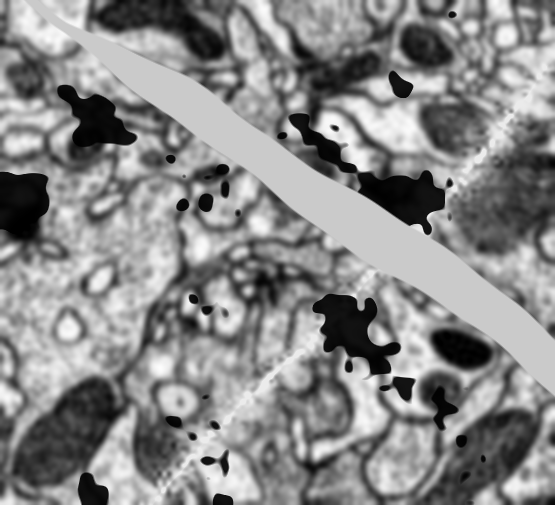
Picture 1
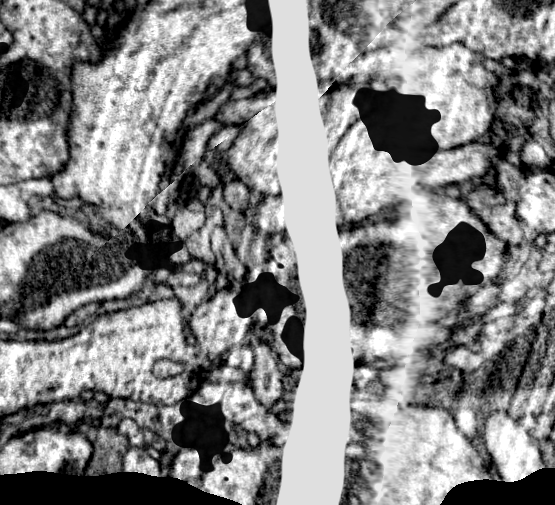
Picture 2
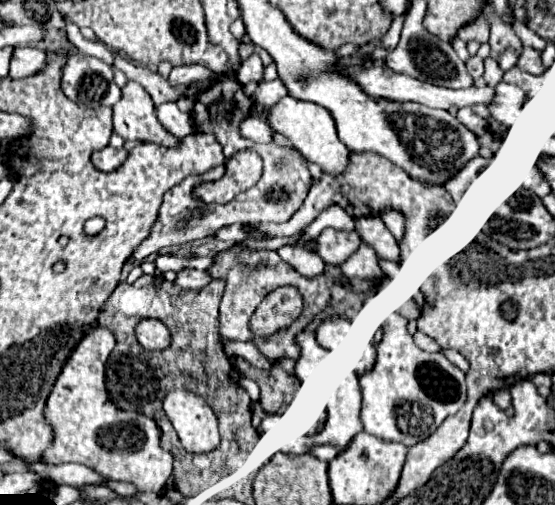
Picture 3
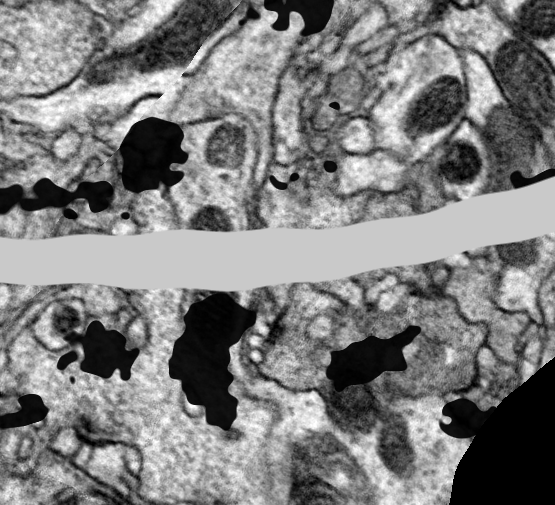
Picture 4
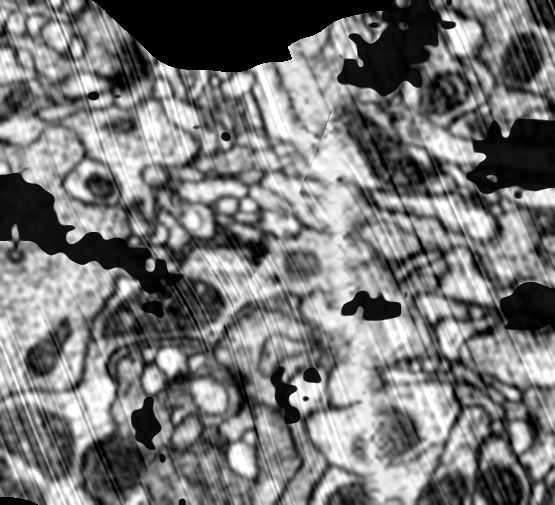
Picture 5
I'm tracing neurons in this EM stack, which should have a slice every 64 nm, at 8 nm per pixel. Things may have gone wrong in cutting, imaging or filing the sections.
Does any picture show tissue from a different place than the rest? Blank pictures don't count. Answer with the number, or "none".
2

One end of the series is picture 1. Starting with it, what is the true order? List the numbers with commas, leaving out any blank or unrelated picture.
1, 3, 4, 5

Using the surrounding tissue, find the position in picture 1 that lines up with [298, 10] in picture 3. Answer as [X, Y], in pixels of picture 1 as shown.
[307, 19]

